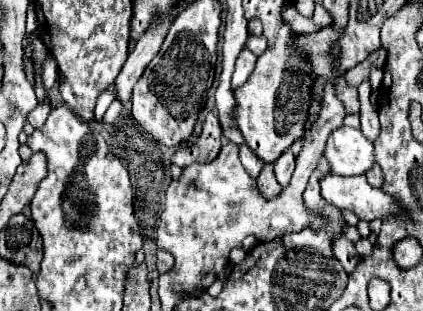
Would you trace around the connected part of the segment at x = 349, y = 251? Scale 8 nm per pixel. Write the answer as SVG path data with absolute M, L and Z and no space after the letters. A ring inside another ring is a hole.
M338 237L334 241L334 253L336 253L336 259L342 263L342 267L348 271L348 275L356 269L356 263L360 261L358 259L358 253L354 249L354 243L350 243L346 237Z

